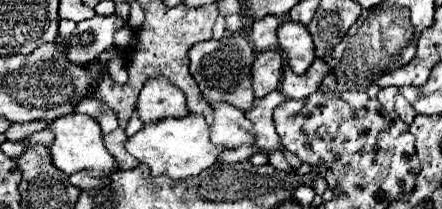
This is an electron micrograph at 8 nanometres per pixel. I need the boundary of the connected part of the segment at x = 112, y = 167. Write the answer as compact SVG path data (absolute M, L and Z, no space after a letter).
M69 114L69 116L61 116L59 120L55 120L51 124L51 130L55 132L57 140L51 144L51 156L53 156L53 164L65 172L67 176L75 174L75 172L87 172L95 178L101 178L105 174L113 174L117 170L117 162L115 158L109 154L109 150L103 144L103 134L99 124L85 114Z

